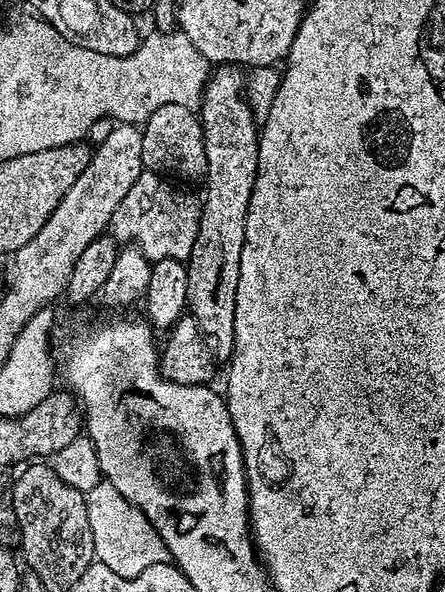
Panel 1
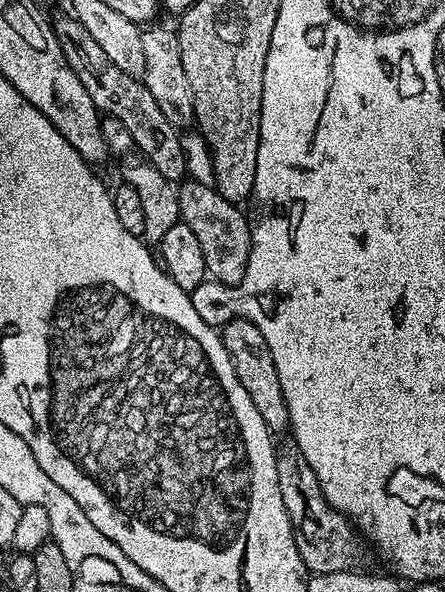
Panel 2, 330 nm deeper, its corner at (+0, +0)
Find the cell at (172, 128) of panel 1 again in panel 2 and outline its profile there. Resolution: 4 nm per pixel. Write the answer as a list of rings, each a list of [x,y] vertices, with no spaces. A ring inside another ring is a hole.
[[[191,178],[185,179],[178,188],[178,206],[183,224],[194,230],[206,257],[206,270],[218,283],[240,284],[246,278],[246,266],[250,262],[252,224],[240,213],[241,209],[218,194],[211,183],[199,184]]]

